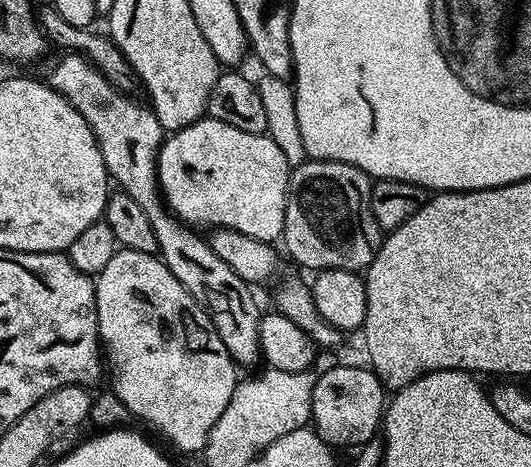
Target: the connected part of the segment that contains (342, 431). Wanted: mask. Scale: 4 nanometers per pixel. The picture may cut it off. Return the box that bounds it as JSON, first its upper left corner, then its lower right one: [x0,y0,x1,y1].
[311,365,385,447]

